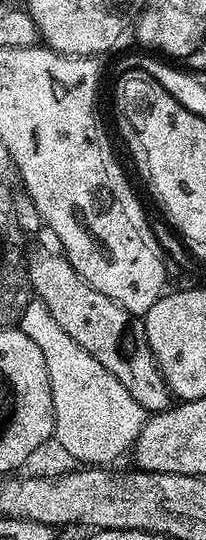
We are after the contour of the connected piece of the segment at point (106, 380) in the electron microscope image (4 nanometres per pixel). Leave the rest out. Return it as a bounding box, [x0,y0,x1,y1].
[18,299,146,467]

